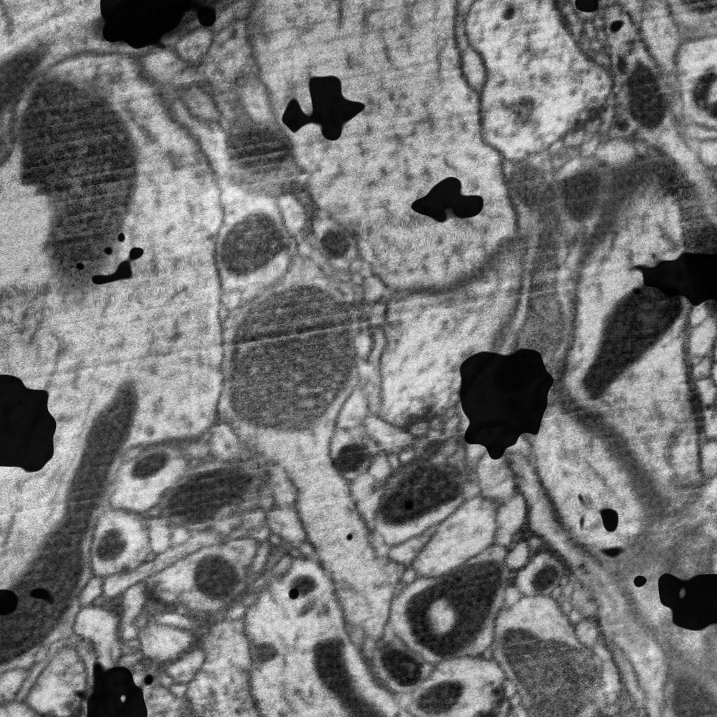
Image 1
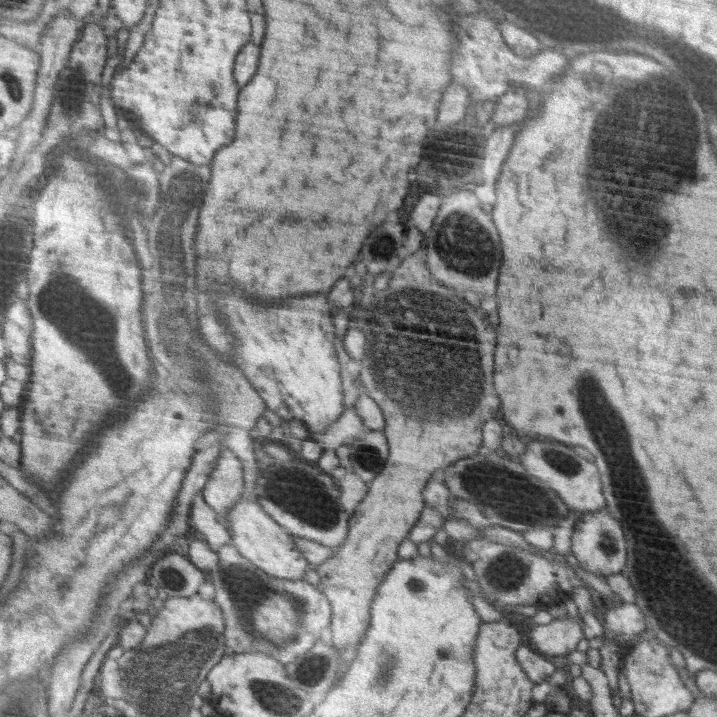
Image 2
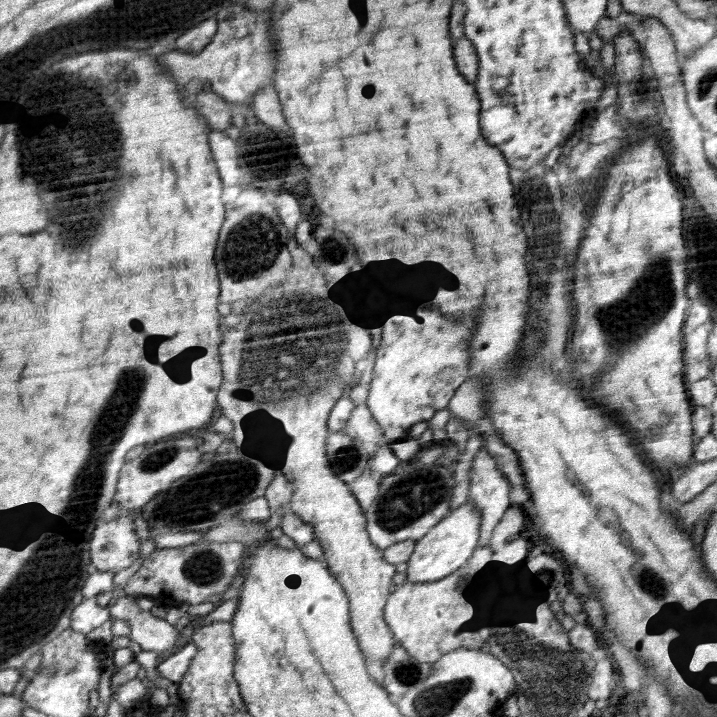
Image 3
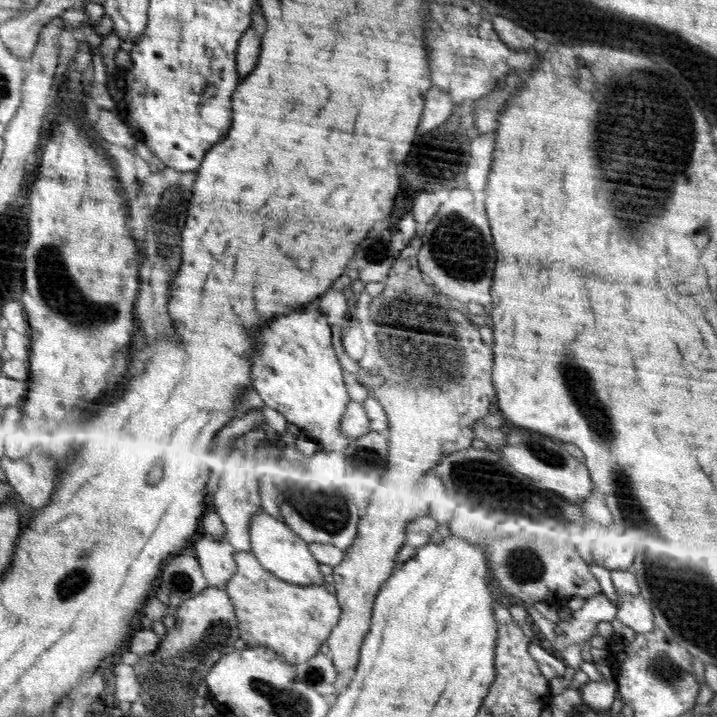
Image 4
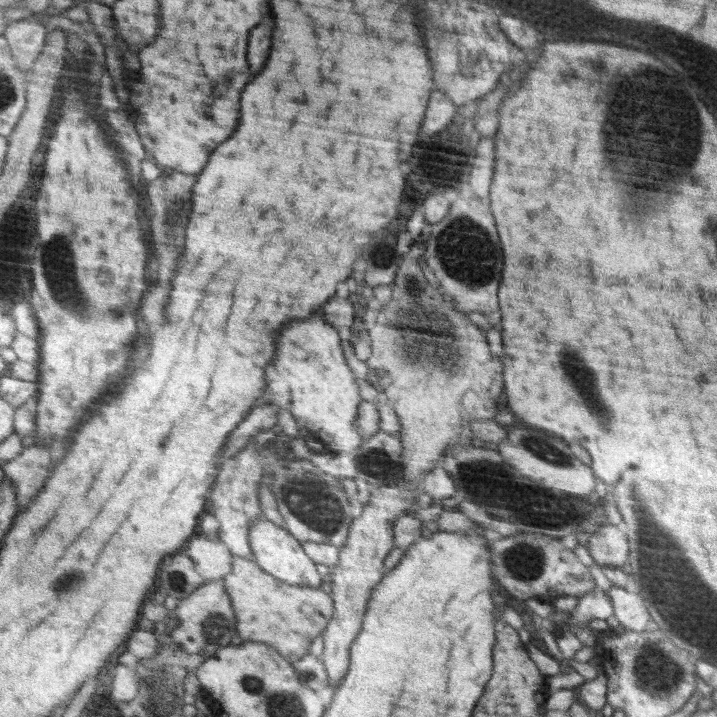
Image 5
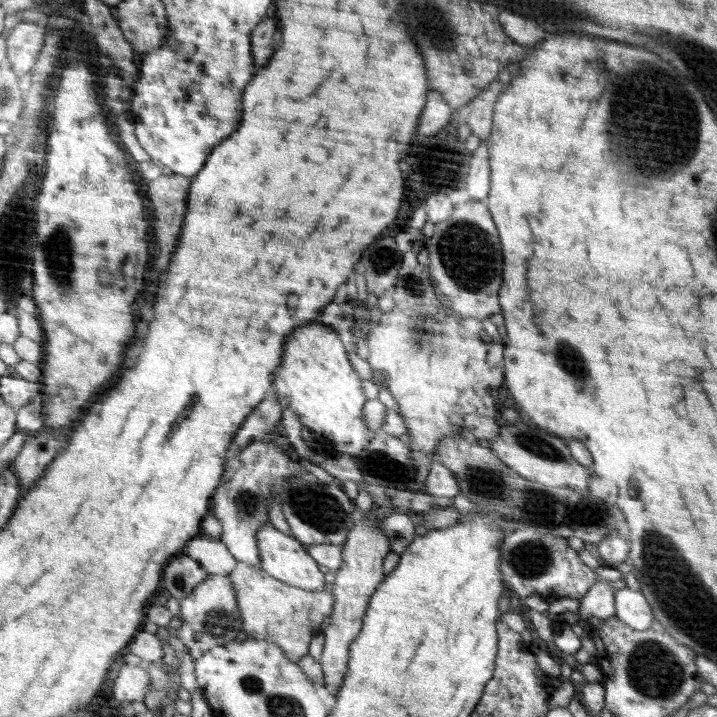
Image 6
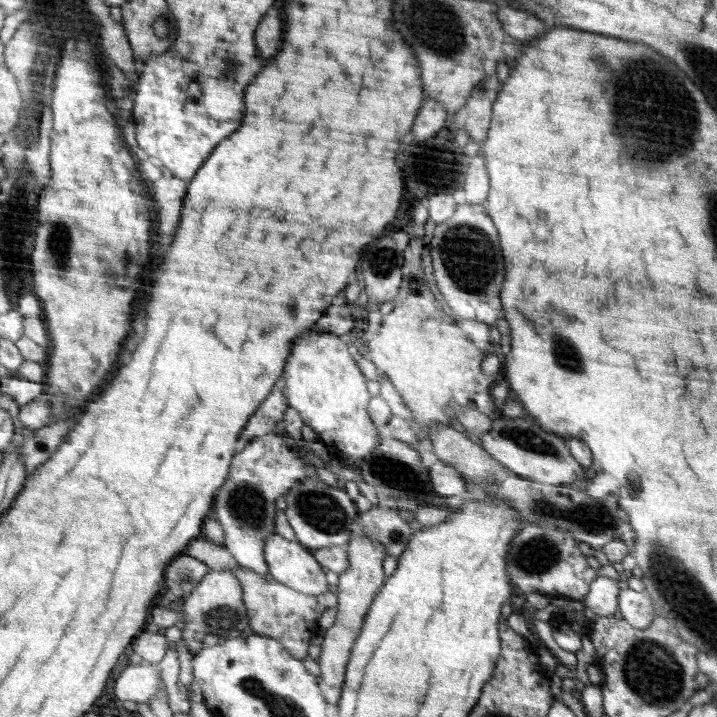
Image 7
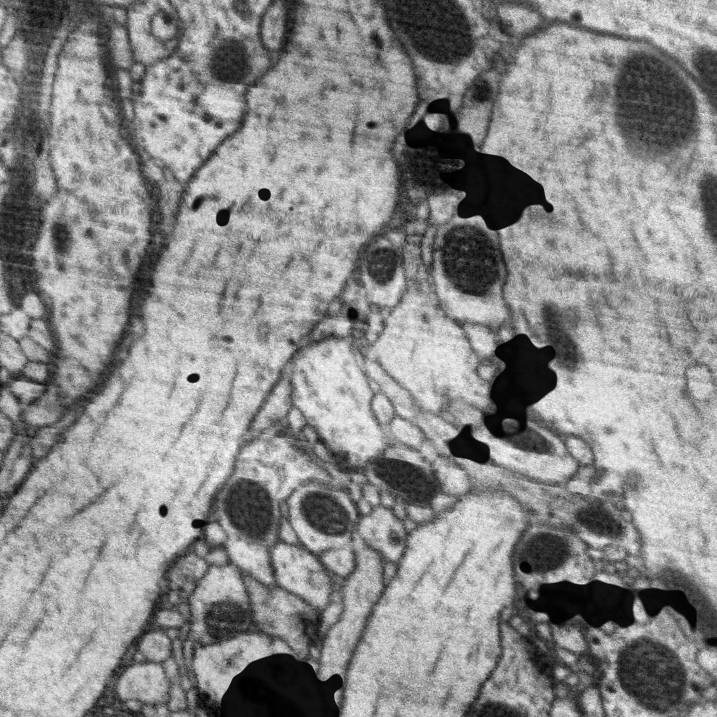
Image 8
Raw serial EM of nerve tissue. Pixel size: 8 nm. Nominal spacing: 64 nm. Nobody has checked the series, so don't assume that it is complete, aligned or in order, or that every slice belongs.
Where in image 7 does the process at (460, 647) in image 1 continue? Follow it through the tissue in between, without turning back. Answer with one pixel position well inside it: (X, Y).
(275, 611)

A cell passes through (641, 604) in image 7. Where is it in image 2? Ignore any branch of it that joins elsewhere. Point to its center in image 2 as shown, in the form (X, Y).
(630, 619)

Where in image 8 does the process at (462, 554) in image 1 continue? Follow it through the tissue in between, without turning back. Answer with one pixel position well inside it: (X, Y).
(303, 574)

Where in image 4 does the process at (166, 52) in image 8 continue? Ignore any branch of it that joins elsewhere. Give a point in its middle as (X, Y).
(127, 4)

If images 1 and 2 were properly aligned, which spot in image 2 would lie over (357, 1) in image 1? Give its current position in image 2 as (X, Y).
(359, 1)

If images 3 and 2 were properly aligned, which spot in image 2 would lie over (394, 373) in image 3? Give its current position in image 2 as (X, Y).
(322, 373)

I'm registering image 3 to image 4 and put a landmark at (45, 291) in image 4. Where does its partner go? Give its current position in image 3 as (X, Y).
(664, 292)

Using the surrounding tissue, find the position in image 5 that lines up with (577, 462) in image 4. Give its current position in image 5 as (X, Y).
(584, 463)

